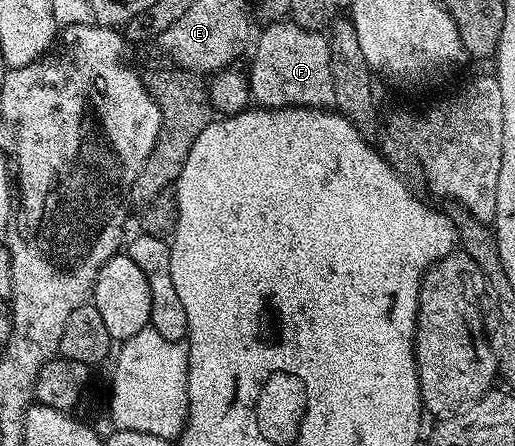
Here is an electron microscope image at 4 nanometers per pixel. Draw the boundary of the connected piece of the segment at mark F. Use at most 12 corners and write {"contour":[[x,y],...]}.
{"contour":[[271,23],[249,95],[263,109],[335,106],[326,34]]}

